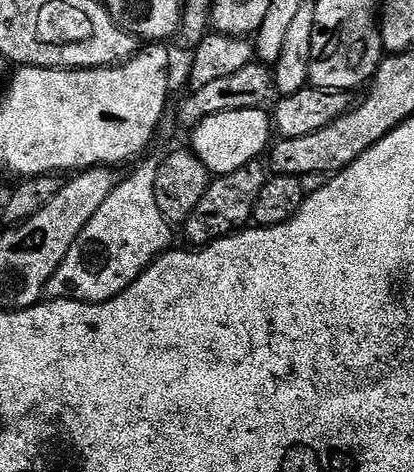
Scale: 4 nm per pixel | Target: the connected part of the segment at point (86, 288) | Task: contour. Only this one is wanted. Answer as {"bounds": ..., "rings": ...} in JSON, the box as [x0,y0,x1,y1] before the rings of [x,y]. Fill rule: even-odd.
{"bounds":[46,160,169,304],"rings":[[[147,160],[132,176],[116,183],[115,188],[105,198],[92,220],[80,232],[67,256],[46,284],[46,295],[53,300],[82,300],[89,304],[102,304],[119,296],[148,268],[151,261],[168,247],[167,228],[169,221],[161,214],[155,197],[155,183],[159,173],[160,161]]]}

